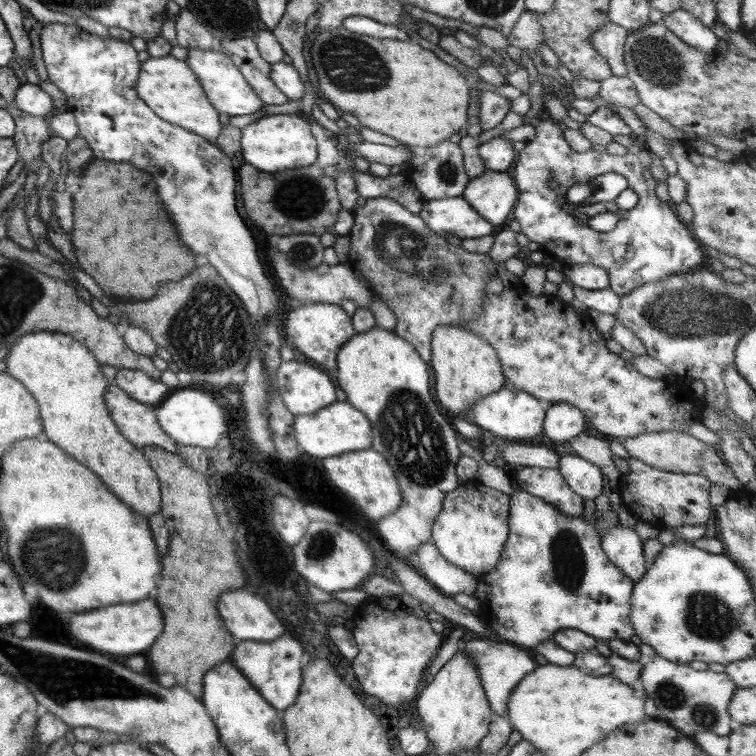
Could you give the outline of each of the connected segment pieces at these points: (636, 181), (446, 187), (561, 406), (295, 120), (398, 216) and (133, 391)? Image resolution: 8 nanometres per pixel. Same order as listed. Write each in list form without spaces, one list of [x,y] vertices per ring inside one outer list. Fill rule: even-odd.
[[[543,119],[535,124],[534,131],[534,138],[516,153],[510,175],[518,190],[514,219],[521,233],[541,245],[539,250],[543,254],[551,256],[558,265],[595,264],[604,268],[608,274],[608,287],[619,297],[629,294],[641,283],[695,271],[695,266],[701,264],[700,245],[679,221],[673,205],[661,201],[654,193],[658,178],[653,179],[649,173],[653,155],[646,148],[636,155],[611,156],[596,147],[578,154],[563,139],[559,122]],[[605,172],[621,174],[637,195],[637,202],[618,218],[613,229],[598,233],[588,226],[582,227],[573,214],[562,211],[558,198],[573,184],[587,182]],[[551,181],[557,183],[555,188],[548,186]]]
[[[443,140],[435,147],[413,147],[408,160],[409,171],[406,173],[424,201],[455,198],[462,196],[468,183],[468,174],[463,166],[462,151],[458,144]]]
[[[556,402],[546,406],[542,434],[551,442],[565,442],[583,430],[583,413],[568,402]]]
[[[300,114],[265,115],[245,125],[240,130],[240,151],[238,158],[243,158],[257,170],[275,172],[315,164],[315,138],[309,131],[309,123]]]
[[[387,197],[379,198],[367,198],[363,206],[354,208],[351,212],[353,225],[349,229],[347,235],[349,237],[348,246],[348,258],[347,264],[356,270],[366,281],[371,285],[371,291],[379,295],[378,298],[387,306],[387,308],[394,314],[395,327],[394,333],[399,335],[404,341],[407,341],[421,357],[423,362],[428,363],[430,361],[430,338],[433,329],[439,325],[453,325],[462,320],[470,320],[470,318],[476,318],[483,310],[483,296],[485,294],[485,282],[496,274],[495,265],[492,263],[491,257],[487,253],[473,253],[467,252],[461,246],[451,245],[445,241],[444,236],[440,236],[434,233],[426,224],[423,219],[417,214],[413,214],[402,205],[399,205],[395,200]]]
[[[119,369],[113,379],[115,386],[127,393],[133,400],[155,407],[171,394],[167,385],[149,378],[143,371]]]

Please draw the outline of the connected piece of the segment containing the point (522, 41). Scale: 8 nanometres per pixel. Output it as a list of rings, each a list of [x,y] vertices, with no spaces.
[[[523,11],[518,16],[514,28],[511,28],[506,38],[508,44],[515,48],[524,50],[538,50],[539,46],[545,44],[541,27],[537,25],[537,16],[530,11]]]

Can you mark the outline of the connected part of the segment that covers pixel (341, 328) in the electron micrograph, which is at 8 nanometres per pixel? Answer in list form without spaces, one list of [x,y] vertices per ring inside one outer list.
[[[331,303],[299,304],[285,316],[284,326],[286,344],[299,350],[313,364],[319,364],[322,370],[329,370],[329,372],[335,372],[336,356],[340,346],[343,346],[343,343],[346,343],[356,333],[350,317],[340,305]]]

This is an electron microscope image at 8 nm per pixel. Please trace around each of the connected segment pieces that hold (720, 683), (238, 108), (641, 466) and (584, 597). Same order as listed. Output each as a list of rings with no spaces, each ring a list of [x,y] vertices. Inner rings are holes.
[[[655,655],[641,667],[638,678],[663,722],[681,727],[689,736],[707,731],[719,736],[730,733],[729,726],[733,721],[729,720],[727,704],[736,686],[724,672],[693,670],[689,665],[675,664]]]
[[[215,47],[211,50],[189,48],[184,61],[193,72],[193,77],[199,81],[206,99],[217,112],[223,112],[227,116],[245,116],[245,114],[253,114],[260,110],[263,104],[259,97],[253,93],[231,59],[227,58],[225,54],[217,52]]]
[[[634,458],[623,462],[620,475],[611,485],[618,491],[623,507],[637,519],[640,529],[648,533],[675,526],[705,525],[713,509],[709,503],[711,483],[706,478],[656,469]]]
[[[515,490],[509,497],[508,536],[499,556],[499,561],[493,570],[478,578],[473,595],[481,605],[481,615],[485,618],[486,625],[493,630],[493,633],[498,637],[498,641],[506,642],[531,652],[537,645],[544,641],[552,640],[553,634],[562,629],[579,630],[579,632],[591,636],[595,641],[604,643],[611,640],[611,638],[617,638],[623,640],[623,642],[629,641],[631,636],[635,635],[633,626],[629,622],[632,586],[632,580],[623,575],[615,566],[612,566],[611,562],[605,557],[600,548],[600,536],[592,524],[584,521],[581,517],[569,517],[561,514],[543,502],[543,500],[527,492]]]

